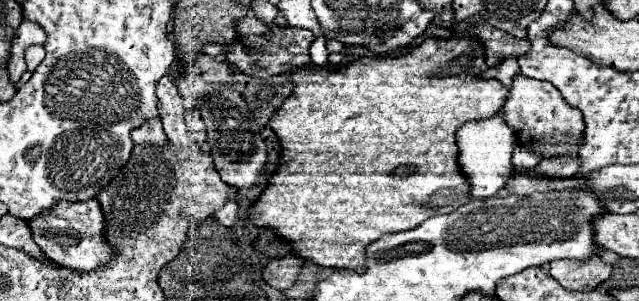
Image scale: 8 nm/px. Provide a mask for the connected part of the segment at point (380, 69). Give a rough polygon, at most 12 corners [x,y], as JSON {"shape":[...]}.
{"shape":[[474,38],[298,68],[244,220],[360,270],[470,200]]}

